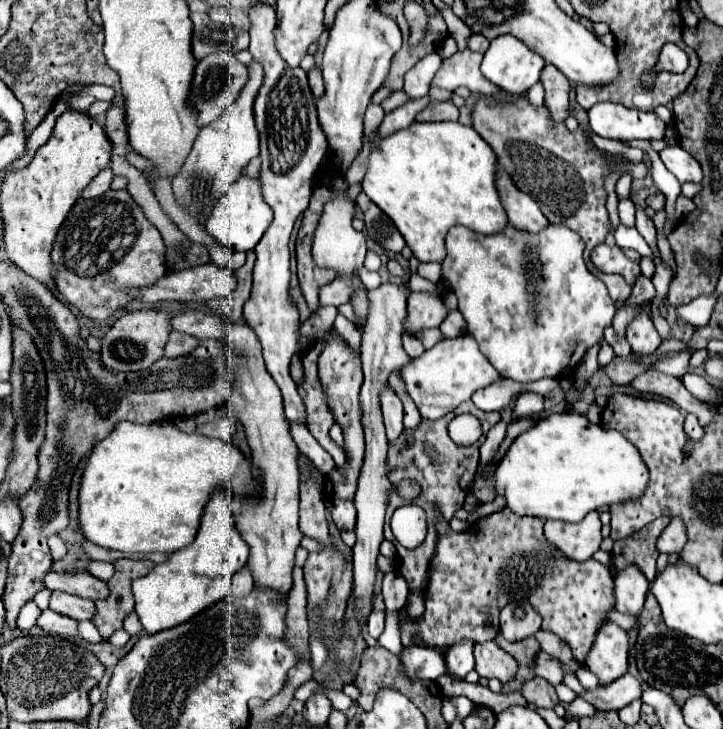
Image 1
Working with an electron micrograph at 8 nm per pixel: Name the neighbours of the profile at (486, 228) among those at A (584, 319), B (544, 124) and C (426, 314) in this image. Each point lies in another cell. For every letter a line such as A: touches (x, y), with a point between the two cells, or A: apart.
A: touches (470, 230)
B: touches (486, 142)
C: apart

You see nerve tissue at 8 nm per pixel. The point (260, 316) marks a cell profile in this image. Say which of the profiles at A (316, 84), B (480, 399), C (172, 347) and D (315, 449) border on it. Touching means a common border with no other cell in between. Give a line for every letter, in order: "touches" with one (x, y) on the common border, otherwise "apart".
A: touches (309, 87)
B: apart
C: apart
D: touches (297, 422)

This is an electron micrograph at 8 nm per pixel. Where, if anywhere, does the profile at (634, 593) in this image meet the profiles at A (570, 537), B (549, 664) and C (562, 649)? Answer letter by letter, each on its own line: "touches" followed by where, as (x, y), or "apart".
A: apart
B: apart
C: apart

